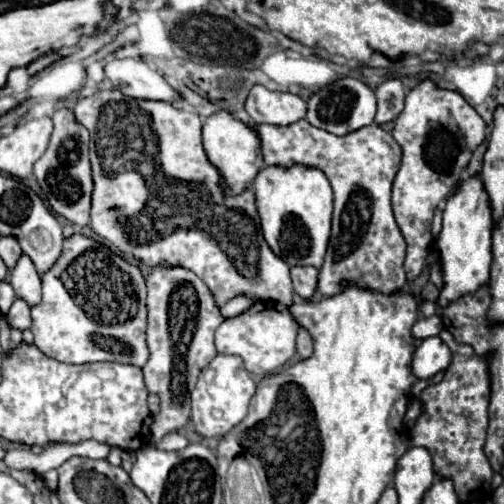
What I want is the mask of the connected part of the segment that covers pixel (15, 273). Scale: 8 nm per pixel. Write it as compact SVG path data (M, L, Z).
M21 255L17 267L11 271L11 287L19 299L27 301L29 307L35 307L41 301L41 277L27 255Z

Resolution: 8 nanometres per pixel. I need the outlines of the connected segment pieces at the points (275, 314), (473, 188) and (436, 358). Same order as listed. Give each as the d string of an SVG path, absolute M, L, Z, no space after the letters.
M257 301L245 313L241 313L241 315L237 315L233 319L225 319L217 327L217 331L215 331L215 347L217 347L217 351L221 355L239 355L243 359L245 369L251 375L269 375L275 369L279 369L281 365L285 365L295 355L297 331L299 331L299 323L289 313L289 307L285 307L283 303L277 303L277 301Z
M479 177L461 181L461 187L447 199L443 209L443 229L437 241L439 263L443 273L443 287L437 297L439 307L447 307L451 301L477 291L489 281L491 265L491 207Z
M429 337L421 341L413 355L413 375L417 379L431 379L439 371L445 371L451 363L451 351L439 337Z

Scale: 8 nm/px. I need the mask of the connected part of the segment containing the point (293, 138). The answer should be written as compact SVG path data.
M301 119L297 123L291 123L287 127L277 125L253 125L259 141L265 165L277 165L277 167L293 167L293 165L307 165L321 169L325 177L329 179L333 187L333 233L327 247L325 263L319 269L319 293L323 295L337 295L343 291L345 285L359 285L361 289L379 291L379 293L397 293L407 283L405 271L403 271L403 259L405 259L405 239L393 219L391 211L391 185L399 171L401 163L401 147L393 139L391 133L383 131L377 123L367 125L363 129L357 129L355 133L337 137L329 135L323 129L313 127L307 119Z

